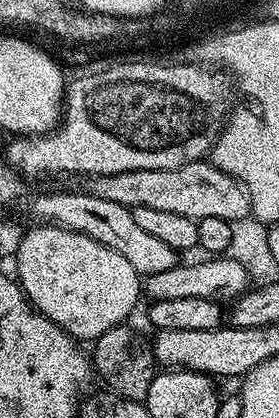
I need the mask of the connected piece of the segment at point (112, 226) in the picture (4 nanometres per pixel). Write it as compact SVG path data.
M86 190L80 192L46 192L36 196L28 204L28 212L37 225L57 224L60 228L74 230L78 234L86 234L94 238L94 242L102 242L102 246L110 246L110 250L118 250L130 266L141 278L150 274L159 274L161 270L170 270L178 263L177 249L166 246L166 242L152 237L147 230L142 230L138 222L134 222L132 209L118 206L118 202L109 202L106 198L98 198Z

